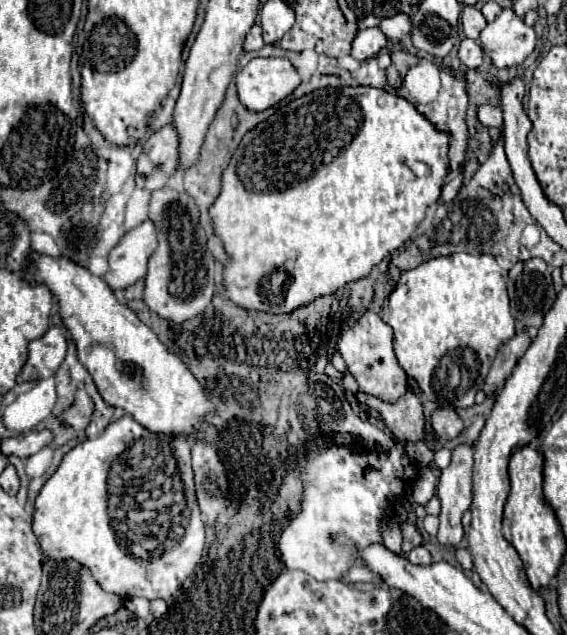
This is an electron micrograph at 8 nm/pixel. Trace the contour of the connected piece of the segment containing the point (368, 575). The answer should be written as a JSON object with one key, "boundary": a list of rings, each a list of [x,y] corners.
{"boundary":[[[353,568],[353,570],[349,570],[349,574],[345,576],[345,582],[347,584],[355,584],[355,582],[371,582],[371,584],[383,584],[383,578],[379,576],[379,574],[373,574],[369,568],[365,568],[365,570],[357,570],[357,568]]]}

